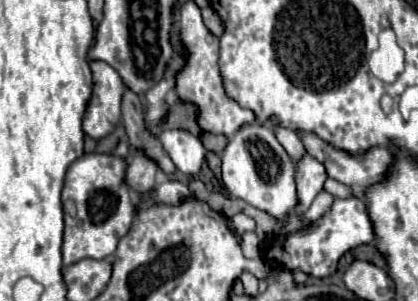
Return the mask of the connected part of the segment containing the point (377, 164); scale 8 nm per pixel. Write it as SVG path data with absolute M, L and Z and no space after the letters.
M299 134L305 150L319 160L329 178L335 178L349 186L373 186L375 182L383 182L391 162L395 160L393 150L389 148L371 148L365 156L351 156L343 150L337 150L317 138L315 134Z

